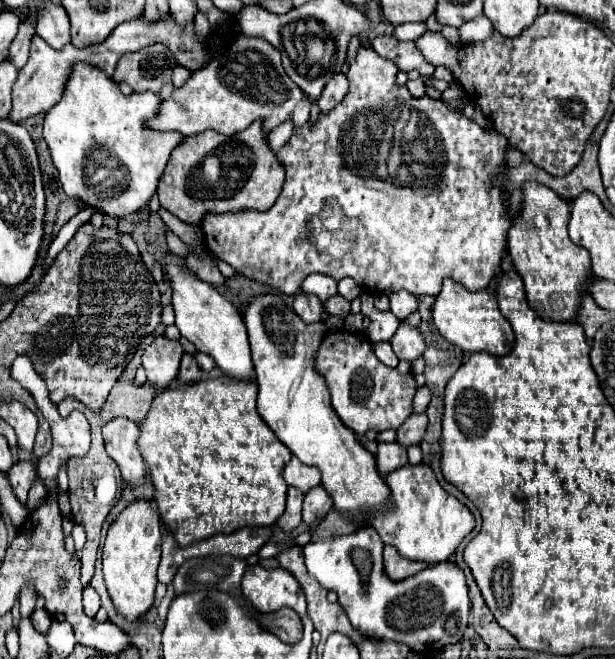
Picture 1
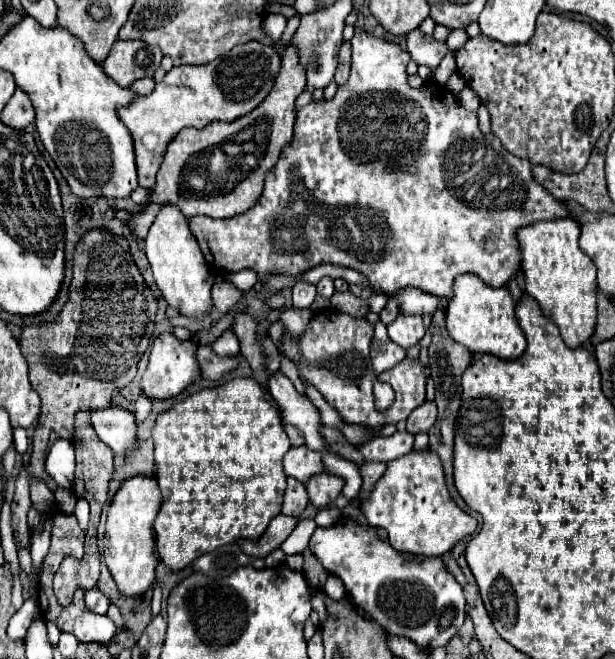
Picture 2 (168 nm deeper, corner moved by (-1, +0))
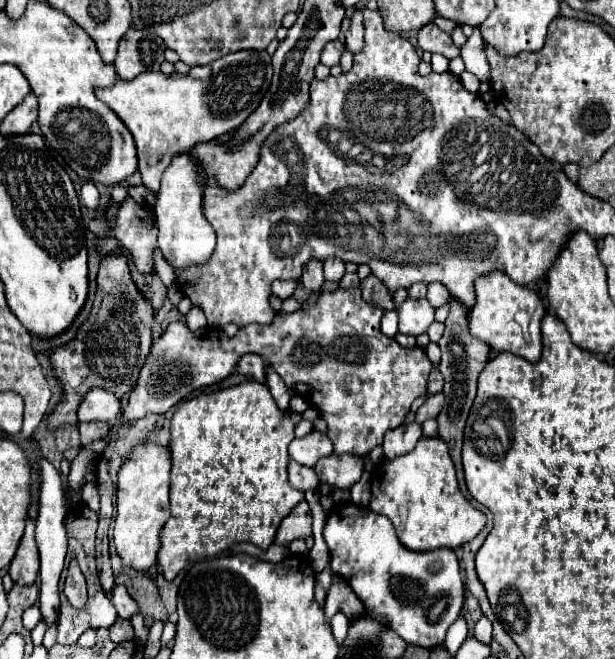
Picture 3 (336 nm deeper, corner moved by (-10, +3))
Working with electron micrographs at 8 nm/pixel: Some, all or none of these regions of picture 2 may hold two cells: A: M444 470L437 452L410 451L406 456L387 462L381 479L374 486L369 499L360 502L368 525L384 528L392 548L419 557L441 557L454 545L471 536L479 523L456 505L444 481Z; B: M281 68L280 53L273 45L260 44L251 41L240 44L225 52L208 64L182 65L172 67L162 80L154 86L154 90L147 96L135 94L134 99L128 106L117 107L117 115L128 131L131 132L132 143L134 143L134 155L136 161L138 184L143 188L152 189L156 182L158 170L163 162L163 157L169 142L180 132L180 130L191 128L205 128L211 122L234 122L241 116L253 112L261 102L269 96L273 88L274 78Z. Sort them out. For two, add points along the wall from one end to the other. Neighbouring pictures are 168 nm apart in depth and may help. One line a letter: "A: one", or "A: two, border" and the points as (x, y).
A: one
B: one

